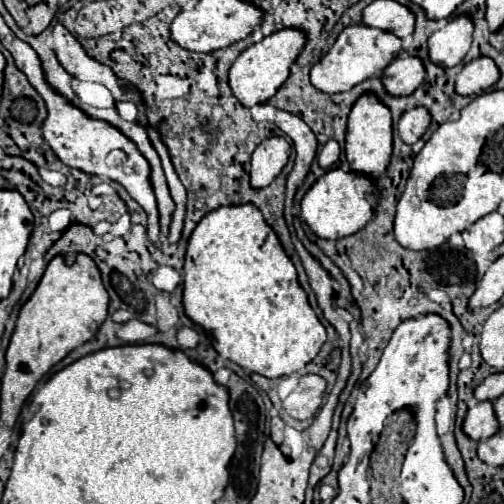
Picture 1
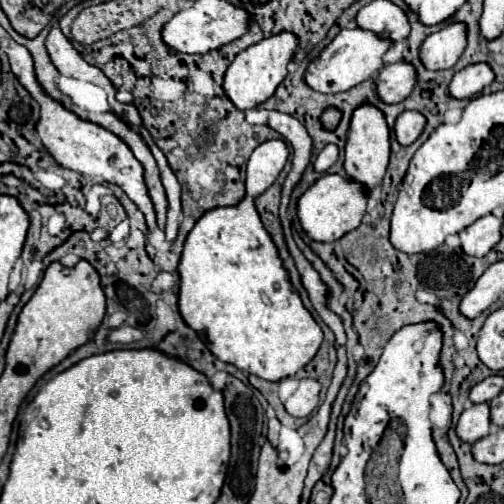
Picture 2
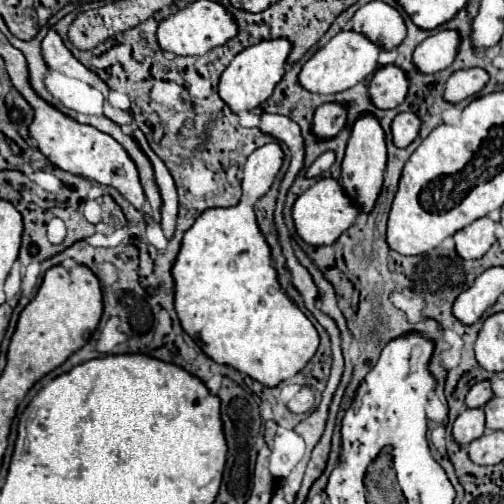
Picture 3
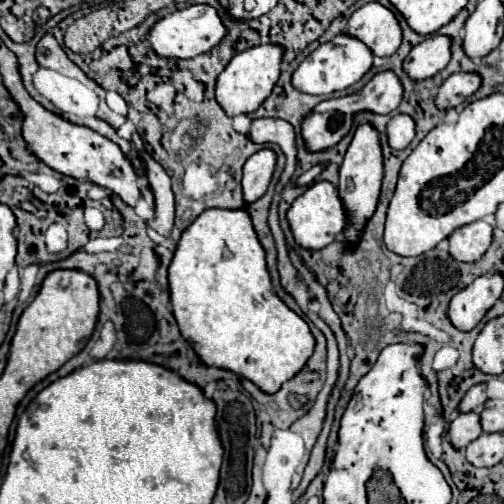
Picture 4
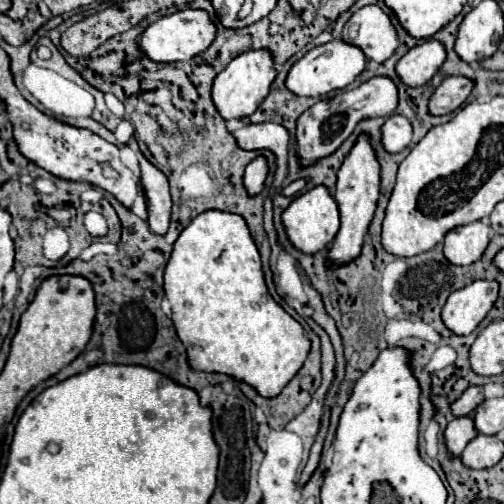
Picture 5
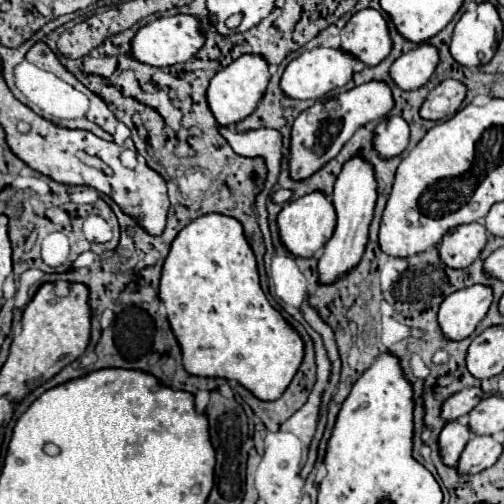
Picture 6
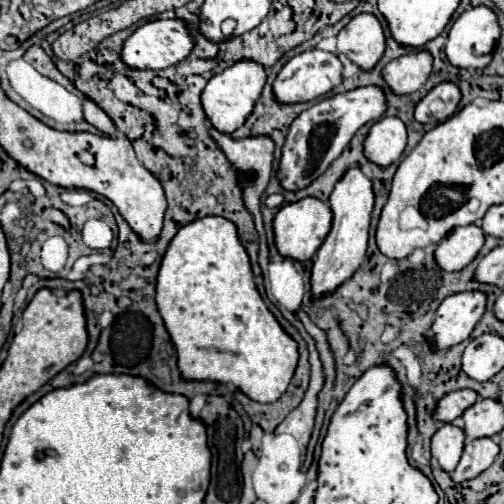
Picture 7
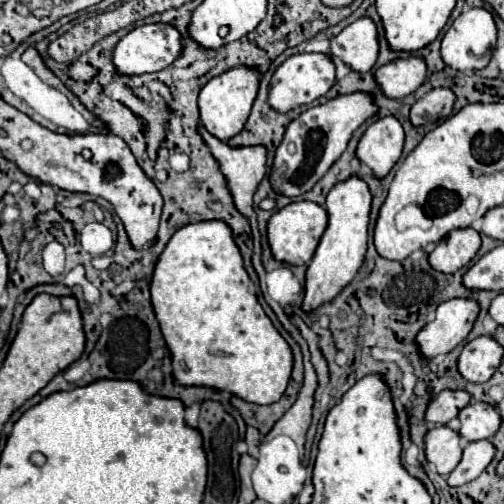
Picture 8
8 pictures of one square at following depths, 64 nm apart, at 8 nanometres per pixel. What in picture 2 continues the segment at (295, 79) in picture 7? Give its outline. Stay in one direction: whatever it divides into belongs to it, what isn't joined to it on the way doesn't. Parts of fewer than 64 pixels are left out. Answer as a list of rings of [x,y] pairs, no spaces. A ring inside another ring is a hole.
[[[344,28],[340,30],[340,34],[324,48],[324,52],[312,60],[306,68],[306,84],[322,94],[336,94],[336,92],[346,92],[350,88],[354,88],[356,84],[368,80],[368,78],[376,78],[378,70],[384,66],[382,58],[388,52],[388,48],[392,46],[392,40],[388,38],[380,38],[378,34],[370,32],[370,30],[362,30],[362,28]]]

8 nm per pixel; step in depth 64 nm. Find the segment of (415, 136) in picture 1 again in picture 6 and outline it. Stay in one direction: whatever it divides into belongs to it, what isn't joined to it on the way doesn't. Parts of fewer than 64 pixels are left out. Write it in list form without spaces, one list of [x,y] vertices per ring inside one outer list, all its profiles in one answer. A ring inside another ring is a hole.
[[[388,116],[376,126],[376,136],[374,136],[374,148],[382,156],[398,156],[406,150],[410,140],[410,128],[408,122],[402,116]]]

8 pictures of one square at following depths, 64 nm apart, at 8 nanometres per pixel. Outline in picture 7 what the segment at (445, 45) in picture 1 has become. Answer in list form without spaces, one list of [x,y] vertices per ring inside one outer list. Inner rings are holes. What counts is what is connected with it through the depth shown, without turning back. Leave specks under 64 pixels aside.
[[[416,50],[392,60],[382,76],[396,94],[412,94],[424,86],[432,72],[432,54],[428,50]]]

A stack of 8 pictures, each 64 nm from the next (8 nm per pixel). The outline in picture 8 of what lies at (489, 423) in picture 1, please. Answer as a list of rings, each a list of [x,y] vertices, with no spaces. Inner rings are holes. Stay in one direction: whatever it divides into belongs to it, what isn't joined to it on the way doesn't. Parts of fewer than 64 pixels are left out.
[[[434,426],[428,436],[426,436],[426,458],[428,462],[434,462],[438,472],[442,476],[448,476],[460,462],[460,456],[462,456],[462,446],[460,446],[460,434],[448,426]]]

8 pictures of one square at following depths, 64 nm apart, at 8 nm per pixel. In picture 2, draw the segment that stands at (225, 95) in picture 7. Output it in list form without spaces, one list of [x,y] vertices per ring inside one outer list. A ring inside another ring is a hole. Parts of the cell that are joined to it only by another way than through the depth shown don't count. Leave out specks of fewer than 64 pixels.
[[[280,32],[280,34],[272,34],[264,40],[260,40],[258,44],[252,44],[250,48],[242,50],[234,62],[228,66],[226,76],[224,76],[224,92],[228,94],[228,98],[234,102],[234,106],[238,110],[248,110],[254,108],[262,102],[266,102],[276,88],[282,84],[282,80],[286,78],[288,70],[288,62],[292,60],[292,56],[298,50],[298,38],[292,32]]]

